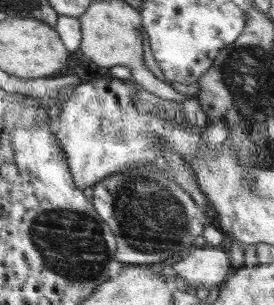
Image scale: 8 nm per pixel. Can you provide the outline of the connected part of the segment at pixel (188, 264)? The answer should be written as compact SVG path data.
M226 246L194 248L187 256L171 263L189 287L220 287L233 269Z

